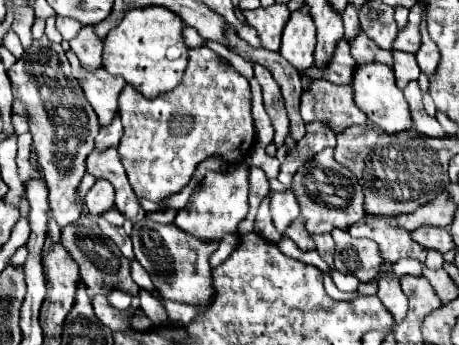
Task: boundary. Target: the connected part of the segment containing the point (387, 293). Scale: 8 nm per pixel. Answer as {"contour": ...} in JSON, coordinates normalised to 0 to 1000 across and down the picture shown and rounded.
{"contour":[[[845,794],[845,800],[832,800],[828,812],[824,812],[824,852],[819,852],[832,875],[837,875],[837,887],[854,904],[854,916],[858,916],[858,945],[885,916],[885,887],[889,887],[889,875],[885,875],[885,858],[880,858],[880,846],[871,841],[871,817],[867,817],[867,806],[863,800],[854,800],[854,794]]]}

